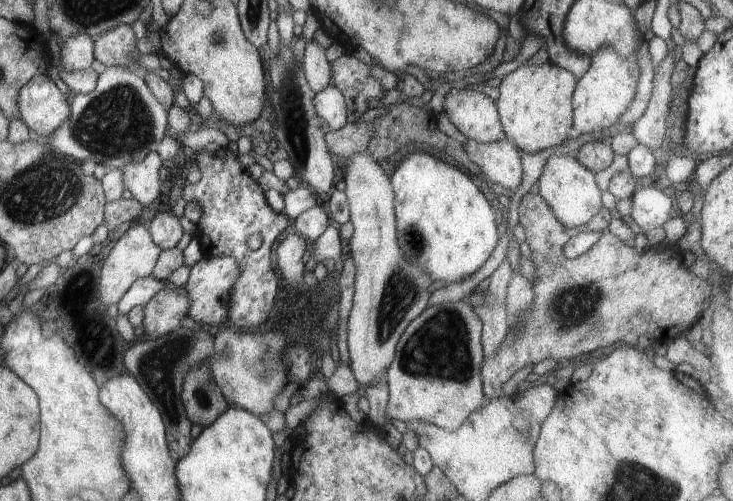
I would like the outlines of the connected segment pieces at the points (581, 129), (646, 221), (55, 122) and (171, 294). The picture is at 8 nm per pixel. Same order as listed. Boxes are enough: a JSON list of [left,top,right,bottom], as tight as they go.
[[571,46,639,134],[629,184,671,233],[17,74,69,139],[139,285,189,340]]

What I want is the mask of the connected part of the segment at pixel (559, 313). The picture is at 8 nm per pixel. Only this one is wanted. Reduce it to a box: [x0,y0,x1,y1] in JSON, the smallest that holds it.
[481,192,711,399]

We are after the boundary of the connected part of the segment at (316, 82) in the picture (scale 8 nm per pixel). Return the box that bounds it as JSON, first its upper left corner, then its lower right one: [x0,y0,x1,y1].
[303,40,331,94]

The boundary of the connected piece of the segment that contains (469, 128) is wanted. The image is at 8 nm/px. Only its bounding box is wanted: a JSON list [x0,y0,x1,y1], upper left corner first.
[442,87,506,143]

